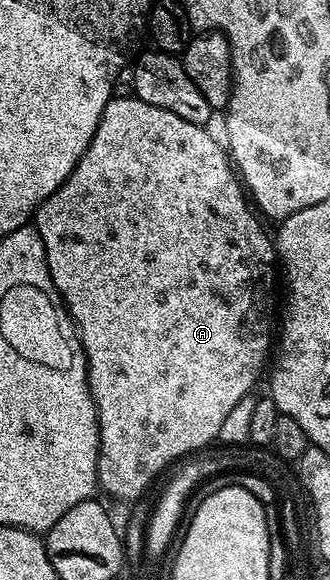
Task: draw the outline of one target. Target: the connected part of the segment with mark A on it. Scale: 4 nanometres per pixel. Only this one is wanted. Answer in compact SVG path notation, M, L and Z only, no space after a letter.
M134 95L119 96L112 96L105 107L101 123L97 123L97 131L77 167L73 167L69 179L65 179L65 183L61 183L61 187L57 187L57 191L53 191L53 195L49 195L49 199L42 201L35 210L33 224L41 235L53 283L63 296L63 303L75 322L87 356L87 382L95 400L95 409L99 412L99 489L119 501L135 503L146 494L143 492L170 461L178 462L206 450L212 444L210 441L218 438L222 421L229 416L229 411L233 411L236 403L248 397L259 372L262 369L264 372L273 349L273 330L277 325L277 254L272 238L269 233L267 237L263 230L264 222L249 204L245 186L220 138L218 141L210 133L210 128L189 123L189 119L181 119L181 115L165 111L165 107L153 107L153 103L145 103Z

